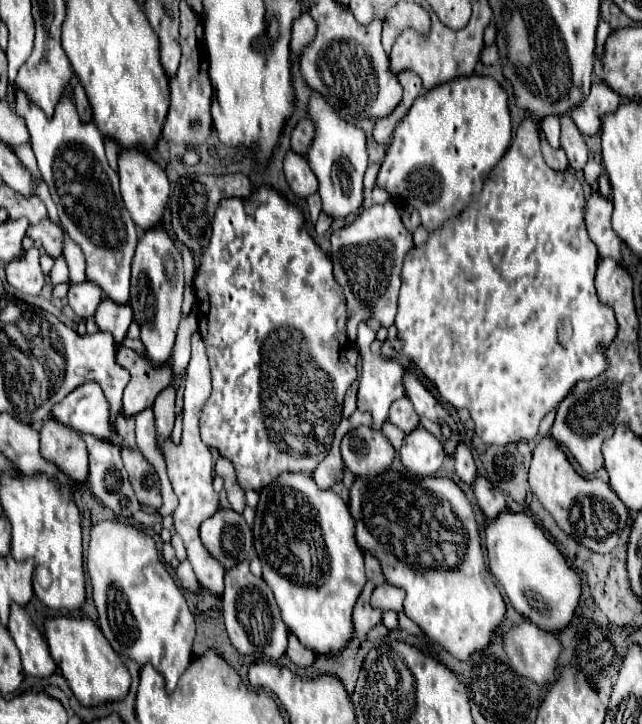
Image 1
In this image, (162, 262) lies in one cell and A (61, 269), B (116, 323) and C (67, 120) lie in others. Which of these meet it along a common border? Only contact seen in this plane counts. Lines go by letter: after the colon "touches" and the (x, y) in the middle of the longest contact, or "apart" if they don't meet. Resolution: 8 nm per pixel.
A: apart
B: touches (131, 310)
C: touches (135, 247)

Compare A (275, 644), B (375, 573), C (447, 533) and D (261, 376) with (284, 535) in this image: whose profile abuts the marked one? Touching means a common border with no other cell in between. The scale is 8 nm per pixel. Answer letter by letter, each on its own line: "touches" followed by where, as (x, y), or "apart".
A: touches (276, 603)
B: touches (364, 567)
C: touches (354, 528)
D: touches (285, 472)

